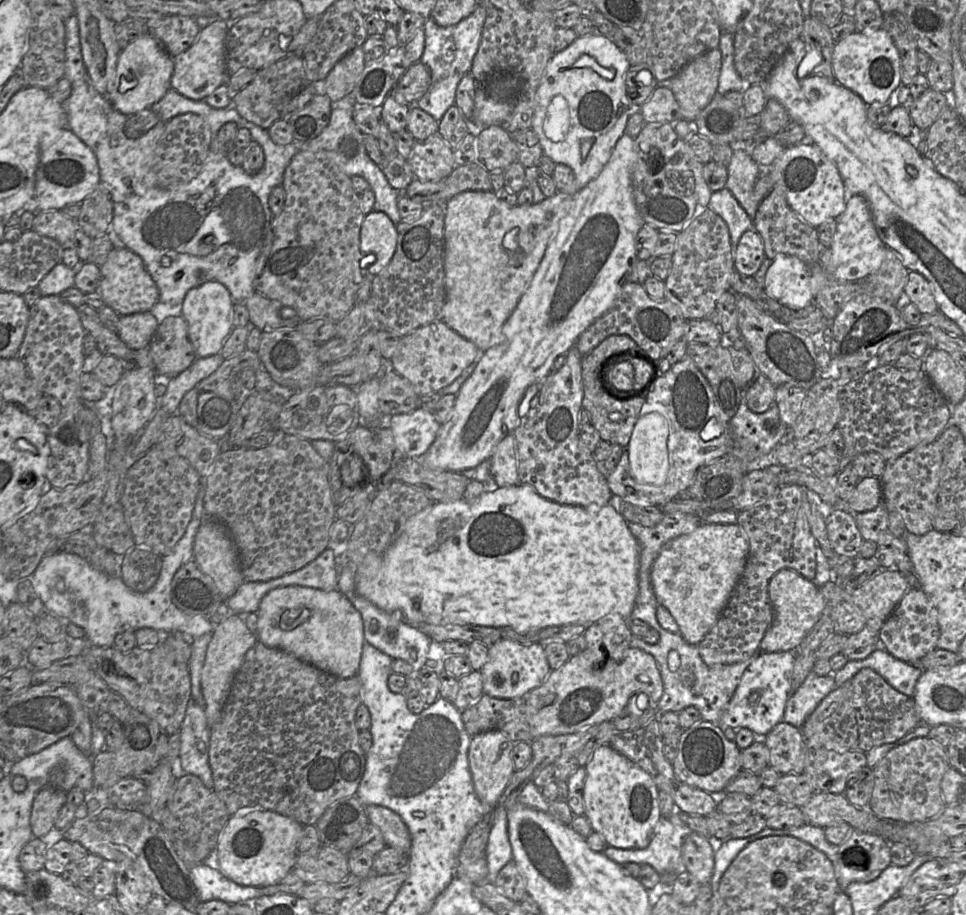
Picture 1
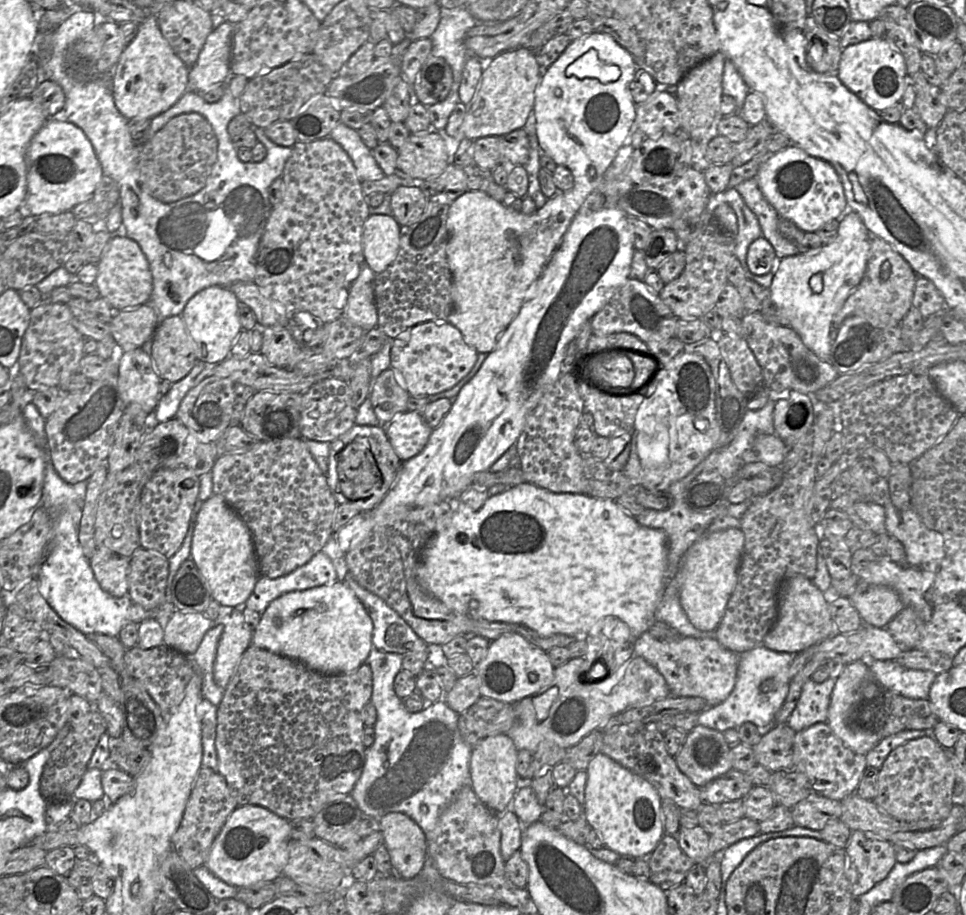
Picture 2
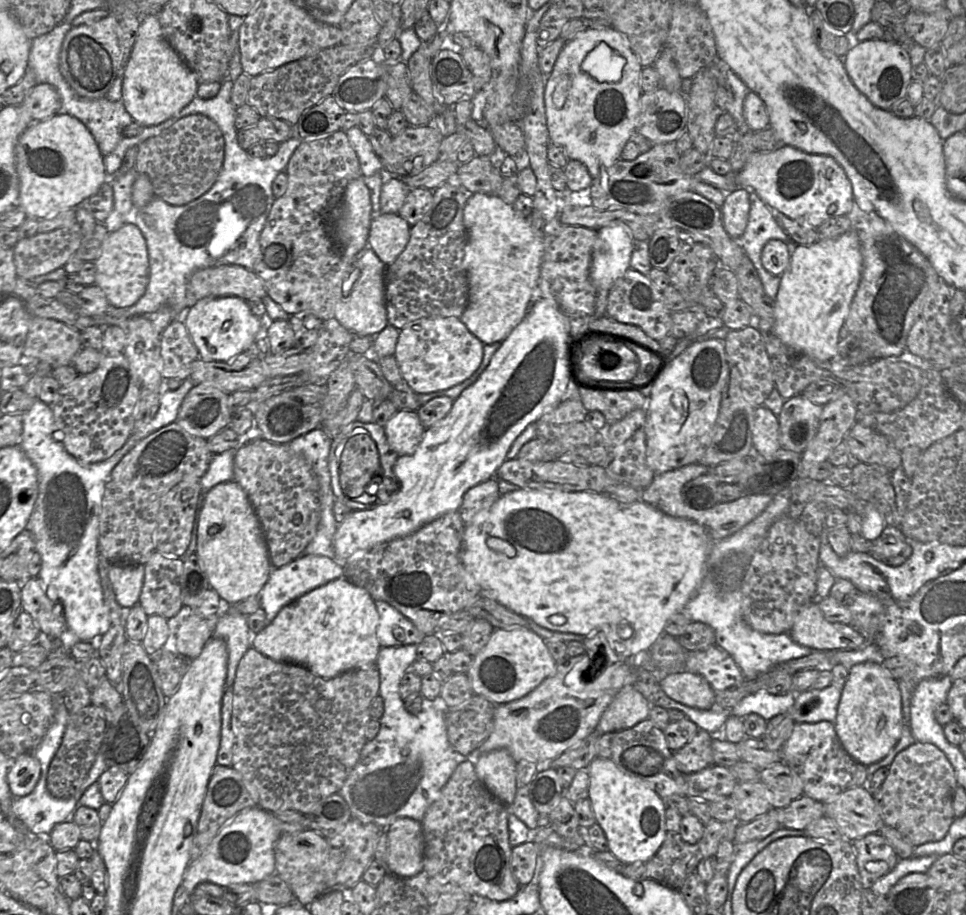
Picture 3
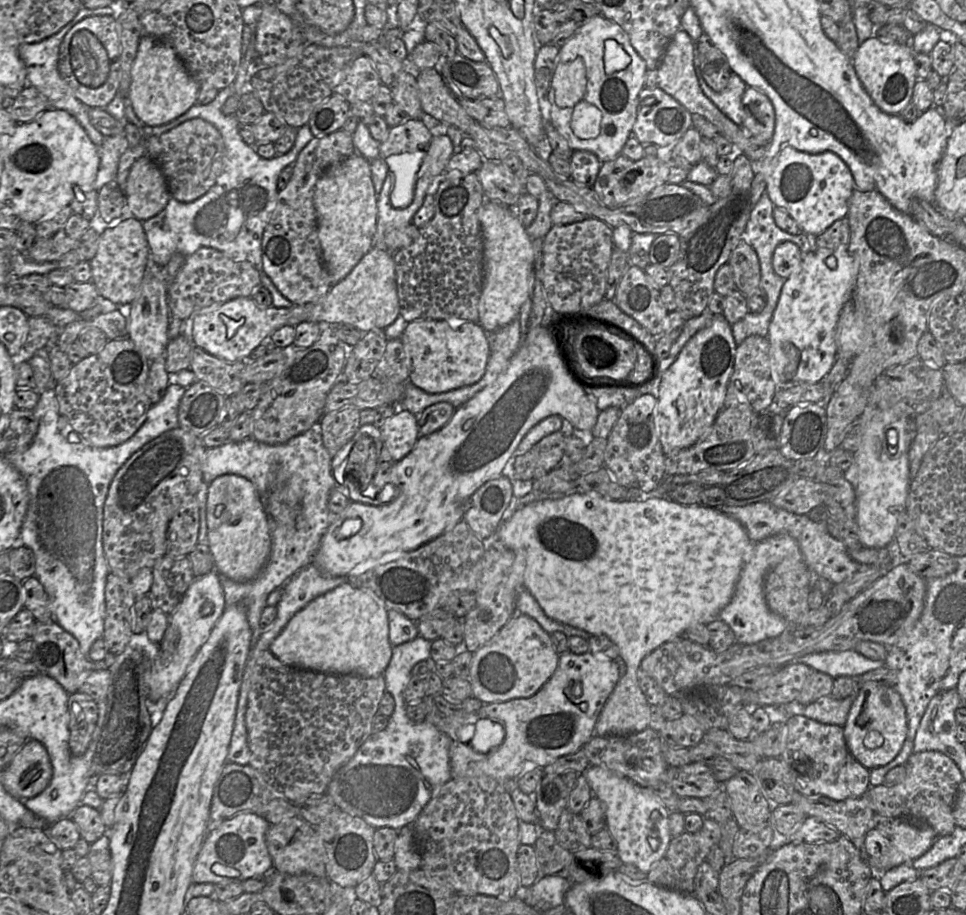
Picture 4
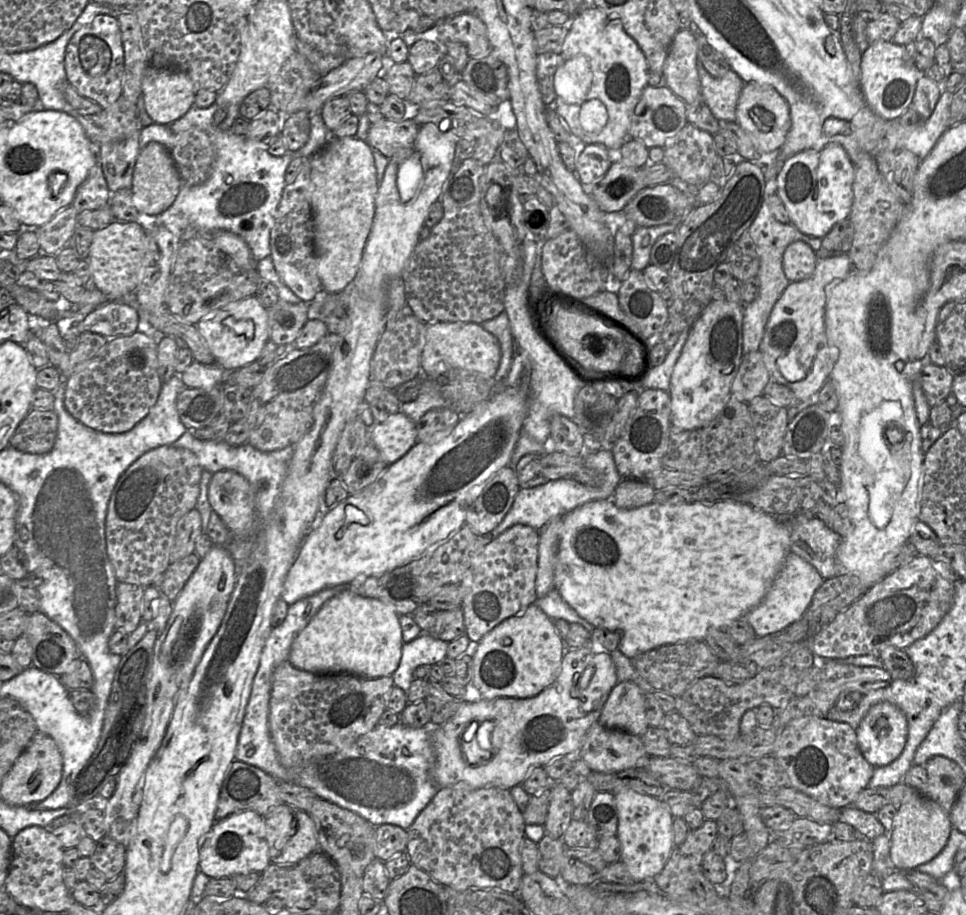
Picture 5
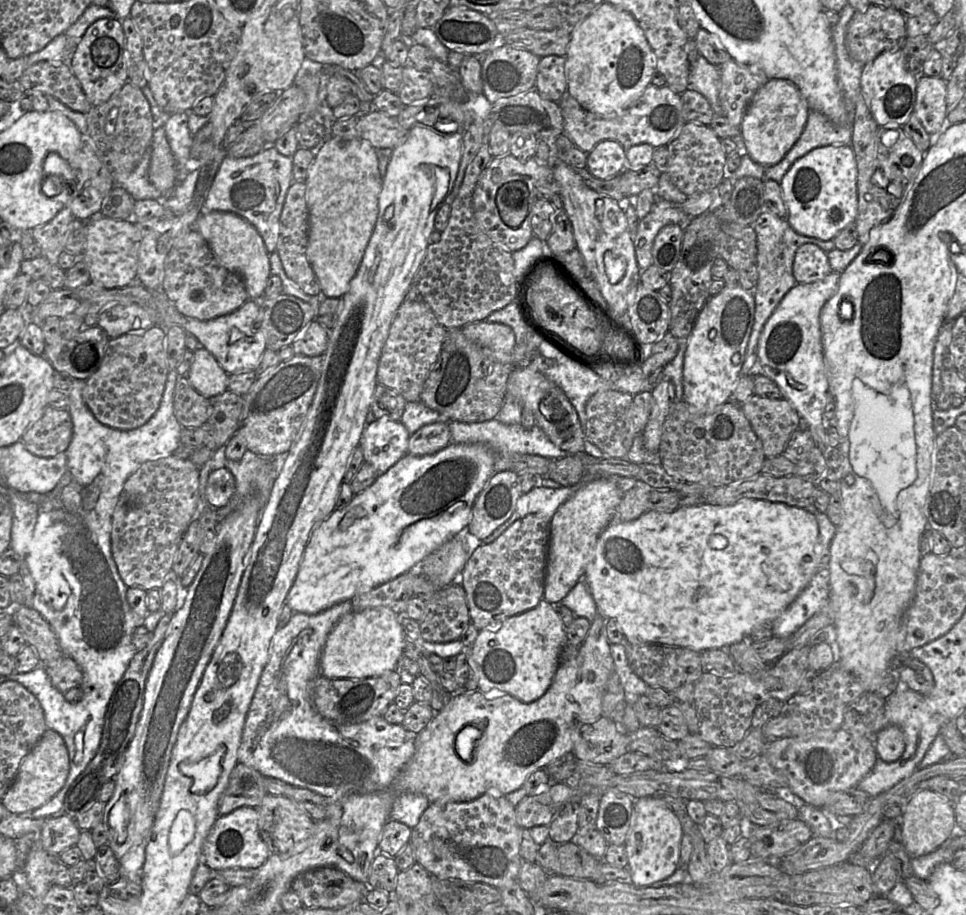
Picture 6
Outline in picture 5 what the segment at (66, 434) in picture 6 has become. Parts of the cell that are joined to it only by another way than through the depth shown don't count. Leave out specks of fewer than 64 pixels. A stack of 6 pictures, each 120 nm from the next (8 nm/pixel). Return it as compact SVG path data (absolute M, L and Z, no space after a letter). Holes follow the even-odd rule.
M31 409L17 426L9 446L32 454L50 452L58 434L58 415L53 409Z

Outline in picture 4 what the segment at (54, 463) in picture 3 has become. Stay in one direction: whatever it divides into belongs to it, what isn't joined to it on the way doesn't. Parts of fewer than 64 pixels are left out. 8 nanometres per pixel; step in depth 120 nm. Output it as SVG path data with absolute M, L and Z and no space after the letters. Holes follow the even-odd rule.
M170 383L162 399L158 403L152 405L152 407L147 413L145 421L140 426L140 428L134 433L132 437L130 437L128 440L117 446L102 448L102 447L93 446L81 434L79 434L73 429L73 427L69 424L69 422L64 417L62 417L62 415L59 412L59 404L55 390L52 388L47 389L40 394L39 401L36 407L33 409L33 412L38 420L39 426L38 426L38 431L32 443L24 451L14 451L12 453L3 454L4 458L7 461L9 461L23 475L23 477L26 480L28 493L29 493L27 513L24 522L22 524L22 527L20 529L20 535L17 539L17 542L15 542L12 548L25 546L33 551L35 556L35 562L36 562L36 569L34 576L40 581L40 583L44 587L44 590L48 596L50 609L53 614L54 620L65 631L70 633L78 641L80 650L86 657L88 657L89 650L92 644L98 639L101 639L104 633L105 612L106 612L105 586L106 586L109 569L103 550L102 532L103 532L104 504L107 497L109 486L117 471L135 452L137 452L145 444L157 438L164 432L179 427L178 408L185 390L186 388L178 385L177 383Z

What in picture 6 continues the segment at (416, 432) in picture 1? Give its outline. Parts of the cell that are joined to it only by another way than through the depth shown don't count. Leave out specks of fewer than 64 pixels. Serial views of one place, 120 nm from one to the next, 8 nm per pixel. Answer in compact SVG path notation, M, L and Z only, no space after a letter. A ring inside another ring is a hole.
M375 420L365 426L360 438L364 462L371 464L379 474L386 472L408 453L409 438L401 421Z

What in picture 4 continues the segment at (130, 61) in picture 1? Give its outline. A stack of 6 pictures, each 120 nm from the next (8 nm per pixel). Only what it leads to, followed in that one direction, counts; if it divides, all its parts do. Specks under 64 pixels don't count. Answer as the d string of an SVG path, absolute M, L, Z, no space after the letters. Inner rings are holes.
M149 35L141 36L127 101L141 121L148 126L161 126L175 120L196 104L199 90L199 84L170 44Z

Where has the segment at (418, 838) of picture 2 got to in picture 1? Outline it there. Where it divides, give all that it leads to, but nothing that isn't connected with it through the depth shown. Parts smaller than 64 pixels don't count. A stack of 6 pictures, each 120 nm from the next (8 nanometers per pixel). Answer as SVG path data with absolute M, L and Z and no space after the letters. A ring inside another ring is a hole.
M379 805L365 806L369 822L377 826L389 847L395 847L409 854L411 835L402 818L394 811Z

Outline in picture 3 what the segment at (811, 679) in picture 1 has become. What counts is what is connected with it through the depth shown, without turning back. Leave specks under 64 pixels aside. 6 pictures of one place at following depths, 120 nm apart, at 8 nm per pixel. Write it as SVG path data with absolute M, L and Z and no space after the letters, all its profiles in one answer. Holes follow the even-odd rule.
M834 684L822 690L809 689L797 693L793 708L793 719L796 723L817 723L828 721L834 723L841 698L842 689Z

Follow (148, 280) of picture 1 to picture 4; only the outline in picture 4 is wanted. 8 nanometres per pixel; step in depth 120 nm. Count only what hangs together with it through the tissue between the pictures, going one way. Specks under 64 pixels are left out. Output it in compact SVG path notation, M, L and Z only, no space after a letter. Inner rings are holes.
M127 218L120 220L114 227L105 229L100 234L96 255L89 262L91 282L99 295L114 304L131 304L140 290L148 255L149 245L140 220Z

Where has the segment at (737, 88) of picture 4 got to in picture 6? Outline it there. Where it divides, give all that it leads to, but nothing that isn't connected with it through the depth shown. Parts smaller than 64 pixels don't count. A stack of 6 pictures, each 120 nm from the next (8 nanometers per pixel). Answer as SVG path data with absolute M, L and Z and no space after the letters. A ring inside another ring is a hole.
M698 55L691 63L688 88L701 93L708 100L715 116L723 116L719 101L719 66L710 64L703 56Z

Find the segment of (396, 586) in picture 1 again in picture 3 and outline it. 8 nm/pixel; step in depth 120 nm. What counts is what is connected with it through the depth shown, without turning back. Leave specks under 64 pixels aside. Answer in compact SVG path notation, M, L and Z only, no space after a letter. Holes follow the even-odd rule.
M518 488L501 495L487 510L465 526L461 560L466 571L481 587L478 596L496 600L512 612L530 619L551 631L593 635L602 631L610 647L625 659L643 656L658 637L664 633L666 621L673 614L682 612L706 577L710 568L708 556L713 539L704 527L694 521L669 516L642 500L625 504L604 493L590 491L542 491Z

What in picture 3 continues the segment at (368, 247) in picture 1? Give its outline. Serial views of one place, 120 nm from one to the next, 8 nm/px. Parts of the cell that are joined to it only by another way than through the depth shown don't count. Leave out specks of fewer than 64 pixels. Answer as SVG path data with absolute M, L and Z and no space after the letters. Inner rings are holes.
M398 213L374 214L368 237L368 247L373 249L387 266L403 252L410 239L409 223Z

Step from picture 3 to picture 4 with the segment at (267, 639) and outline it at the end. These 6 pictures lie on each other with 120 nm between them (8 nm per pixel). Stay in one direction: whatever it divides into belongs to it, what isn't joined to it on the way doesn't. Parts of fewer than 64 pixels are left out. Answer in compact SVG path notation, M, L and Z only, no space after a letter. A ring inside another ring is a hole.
M344 583L296 613L268 649L283 664L315 672L378 677L392 657L388 609L371 590Z

